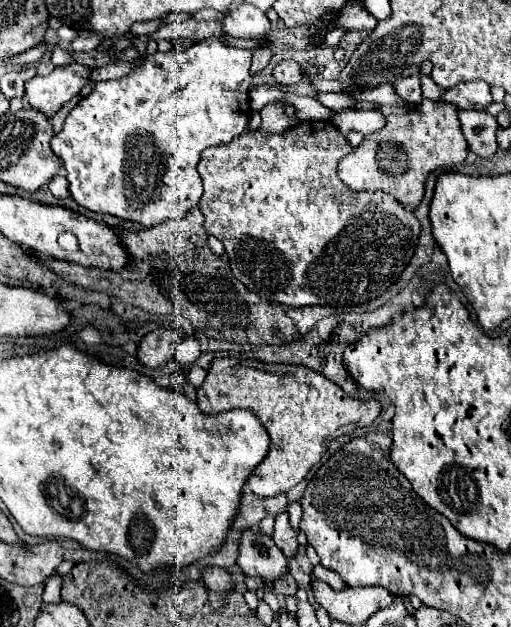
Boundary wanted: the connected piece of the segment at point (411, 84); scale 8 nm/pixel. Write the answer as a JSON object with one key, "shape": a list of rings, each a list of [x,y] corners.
{"shape":[[[411,74],[407,78],[401,78],[393,86],[395,86],[397,94],[409,104],[419,104],[421,98],[423,98],[423,94],[421,94],[421,76],[419,74]]]}

